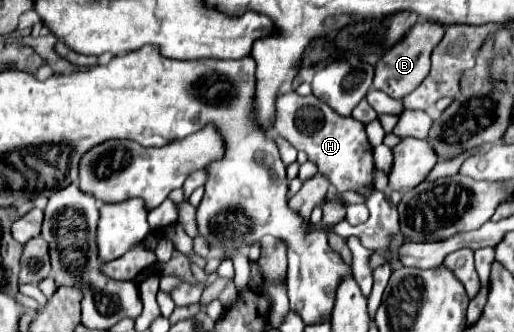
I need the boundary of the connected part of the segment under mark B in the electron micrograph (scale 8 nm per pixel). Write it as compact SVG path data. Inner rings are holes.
M415 23L411 27L411 31L405 33L405 37L395 43L381 59L381 63L377 63L375 69L375 79L373 79L373 89L385 91L389 97L393 99L403 99L405 95L409 95L429 73L429 57L433 47L443 39L447 27L441 27L441 23Z

